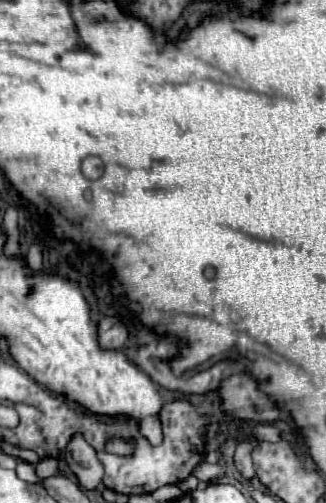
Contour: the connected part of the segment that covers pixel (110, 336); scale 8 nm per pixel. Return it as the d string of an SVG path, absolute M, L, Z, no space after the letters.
M103 317L99 321L99 345L103 349L121 349L129 339L129 327L117 317Z

